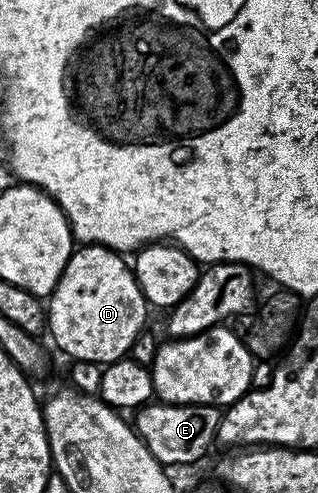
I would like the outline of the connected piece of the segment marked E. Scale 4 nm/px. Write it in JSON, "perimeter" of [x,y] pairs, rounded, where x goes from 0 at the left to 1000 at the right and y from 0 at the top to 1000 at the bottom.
{"perimeter":[[[459,819],[428,834],[425,870],[456,897],[456,907],[487,925],[487,933],[522,949],[557,945],[566,937],[613,937],[682,888],[682,870],[701,840],[679,824],[538,824],[528,819]]]}

